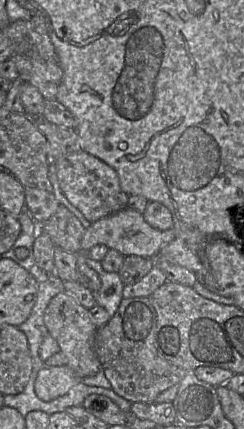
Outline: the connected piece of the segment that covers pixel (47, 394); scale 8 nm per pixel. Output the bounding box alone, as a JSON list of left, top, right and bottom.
[35,365,83,401]

